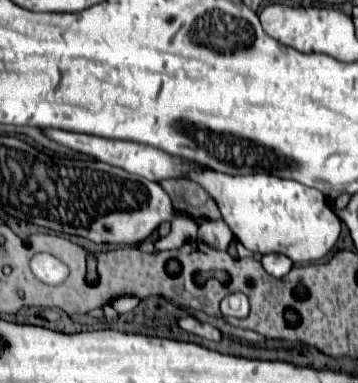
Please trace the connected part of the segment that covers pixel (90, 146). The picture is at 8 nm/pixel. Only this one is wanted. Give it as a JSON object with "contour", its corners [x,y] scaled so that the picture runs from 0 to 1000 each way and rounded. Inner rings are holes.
{"contour":[[[123,339],[134,360],[179,376],[212,397],[246,402],[279,423],[307,433],[335,433],[363,454],[397,460],[408,470],[453,475],[453,470],[531,470],[570,491],[581,512],[603,527],[620,574],[637,585],[648,611],[682,637],[693,653],[721,663],[782,658],[799,663],[821,689],[894,679],[922,658],[950,616],[950,574],[922,548],[911,517],[872,491],[844,486],[838,475],[788,470],[760,454],[626,454],[592,439],[575,439],[542,418],[520,418],[503,407],[480,407],[447,397],[413,376],[346,371],[346,366],[296,366],[246,350],[179,345],[179,339]]]}

